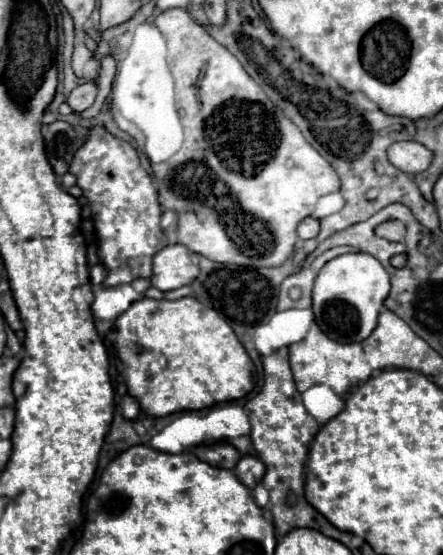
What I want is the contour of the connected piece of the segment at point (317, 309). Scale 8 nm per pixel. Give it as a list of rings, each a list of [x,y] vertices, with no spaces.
[[[346,253],[328,261],[316,281],[312,291],[312,311],[320,329],[338,343],[360,343],[370,337],[376,329],[378,315],[384,307],[384,299],[390,293],[390,275],[368,253]]]

